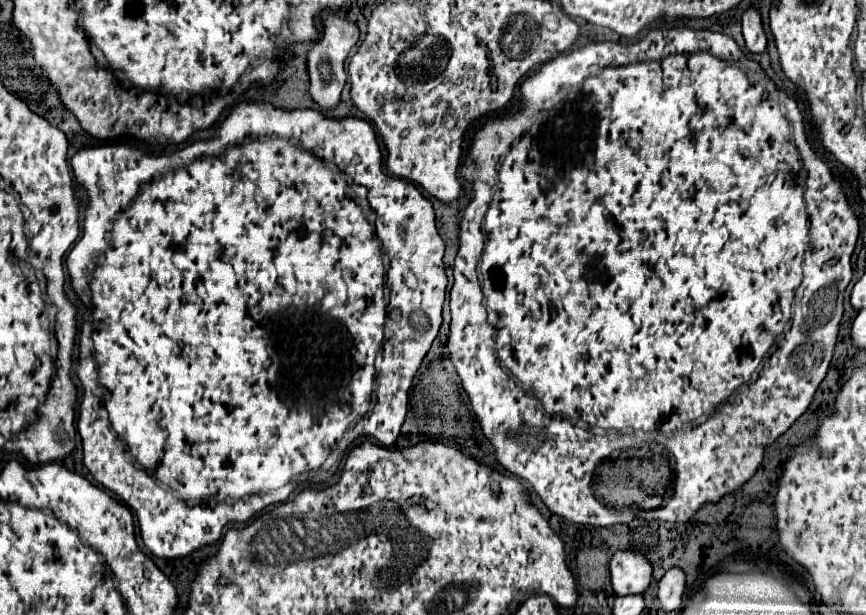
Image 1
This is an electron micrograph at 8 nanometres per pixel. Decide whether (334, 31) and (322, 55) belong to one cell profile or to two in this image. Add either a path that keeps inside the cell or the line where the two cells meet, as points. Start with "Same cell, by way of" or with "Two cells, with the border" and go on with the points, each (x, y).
Same cell, by way of (325, 43)

